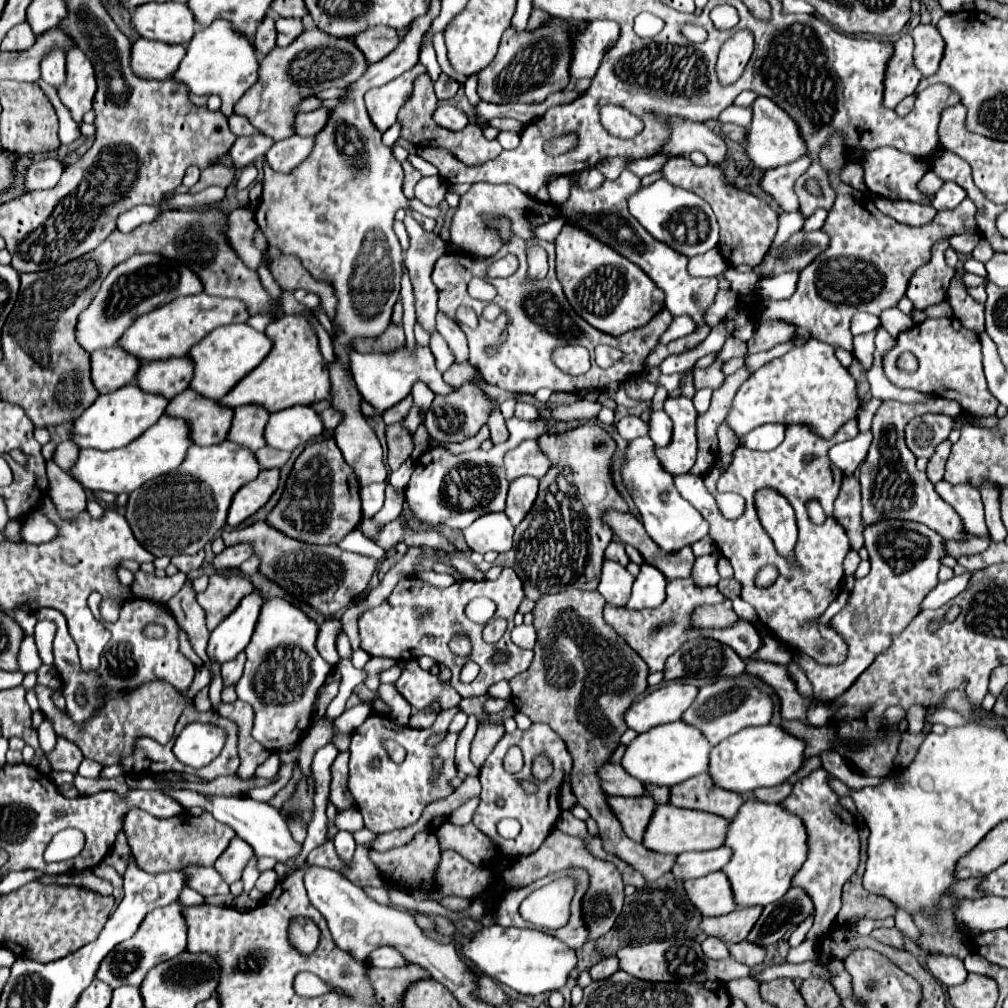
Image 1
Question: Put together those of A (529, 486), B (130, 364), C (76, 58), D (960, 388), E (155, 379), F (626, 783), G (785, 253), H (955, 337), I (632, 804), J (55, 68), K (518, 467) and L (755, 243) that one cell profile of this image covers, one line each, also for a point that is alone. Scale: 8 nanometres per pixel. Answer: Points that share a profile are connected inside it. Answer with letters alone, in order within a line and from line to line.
A
B
C
D H
E
F
G
I
J
K
L

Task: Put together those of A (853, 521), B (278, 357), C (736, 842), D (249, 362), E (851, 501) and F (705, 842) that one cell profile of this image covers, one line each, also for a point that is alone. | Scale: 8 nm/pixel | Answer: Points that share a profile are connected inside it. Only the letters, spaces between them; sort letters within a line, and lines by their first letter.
A E
B
C
D
F

